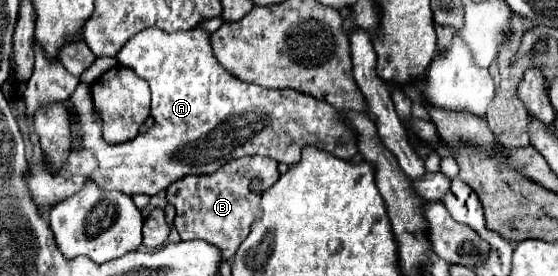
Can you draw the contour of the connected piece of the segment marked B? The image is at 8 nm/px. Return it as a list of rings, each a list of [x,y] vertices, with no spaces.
[[[251,155],[227,161],[209,175],[187,175],[171,183],[167,189],[167,203],[177,209],[175,227],[183,241],[201,239],[215,245],[223,259],[231,259],[241,241],[249,235],[253,221],[259,217],[261,195],[279,179],[277,161],[271,157]]]

